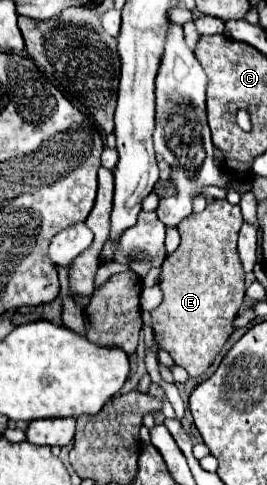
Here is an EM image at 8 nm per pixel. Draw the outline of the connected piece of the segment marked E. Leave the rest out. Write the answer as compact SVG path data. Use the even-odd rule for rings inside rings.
M211 201L205 211L191 213L183 223L179 223L177 231L181 235L179 247L167 255L163 263L161 273L161 291L163 291L163 303L151 311L153 315L153 329L157 335L157 343L161 349L169 351L173 361L189 371L191 377L197 377L205 373L205 369L211 365L215 355L225 345L227 337L233 331L233 319L237 317L243 297L245 297L245 271L239 263L239 251L237 251L237 235L243 225L241 209L237 205L231 205L229 201Z

